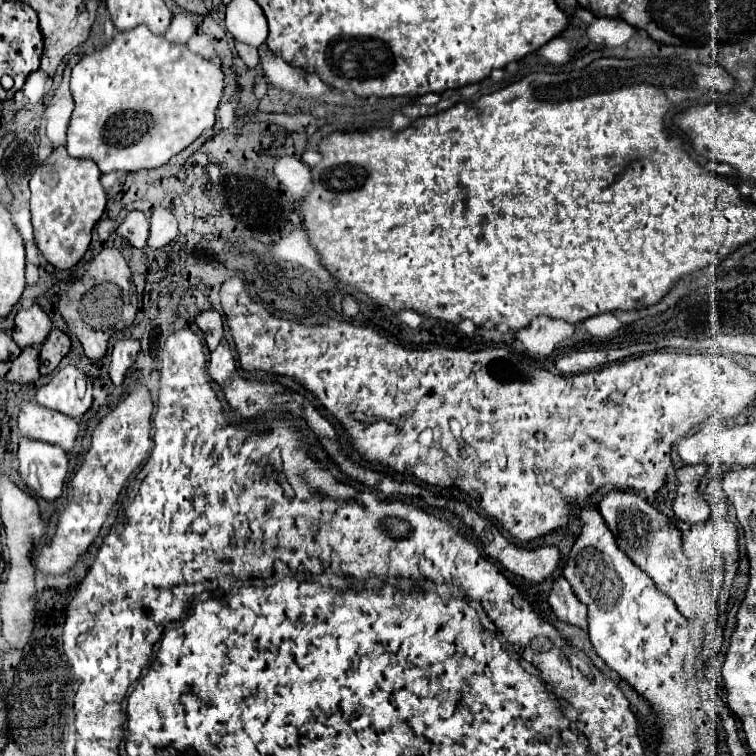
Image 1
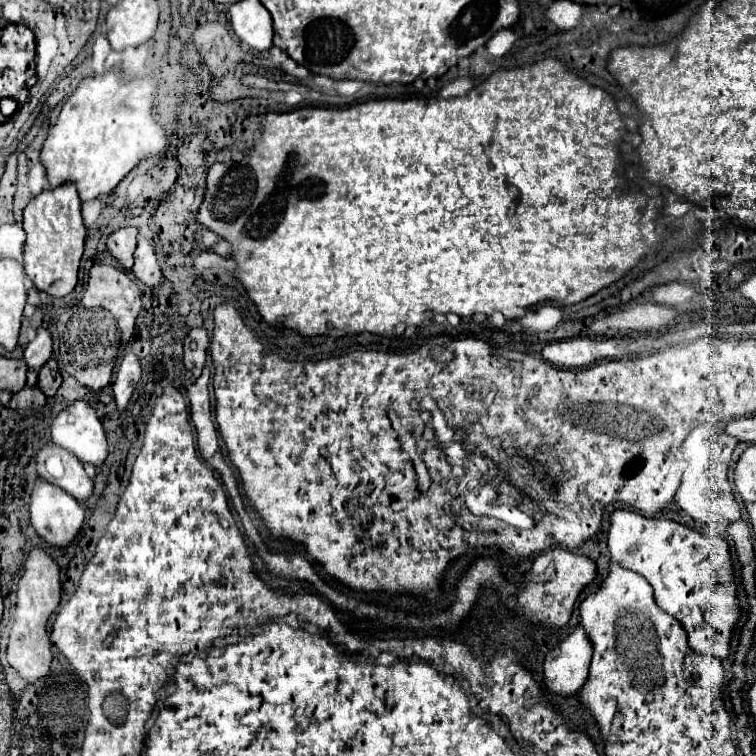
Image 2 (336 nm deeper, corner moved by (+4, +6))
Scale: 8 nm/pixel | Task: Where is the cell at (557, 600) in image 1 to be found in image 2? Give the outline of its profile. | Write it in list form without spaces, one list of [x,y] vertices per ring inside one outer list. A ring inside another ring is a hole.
[[[579,622],[557,646],[553,646],[543,662],[545,684],[551,692],[569,696],[575,694],[587,680],[591,662],[591,640]]]

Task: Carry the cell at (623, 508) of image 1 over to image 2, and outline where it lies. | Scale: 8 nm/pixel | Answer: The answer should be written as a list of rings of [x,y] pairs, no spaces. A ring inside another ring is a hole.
[[[615,510],[611,514],[611,528],[609,528],[609,538],[607,546],[611,552],[613,560],[619,560],[625,568],[635,570],[641,574],[655,590],[655,602],[673,618],[681,622],[689,636],[689,646],[695,652],[715,656],[725,660],[729,656],[729,640],[731,632],[735,628],[735,622],[741,614],[739,600],[735,596],[737,586],[735,586],[735,576],[733,576],[733,564],[729,556],[729,544],[725,538],[719,536],[705,536],[699,534],[683,524],[671,522],[671,520],[655,520],[647,518],[639,512],[633,510]]]

